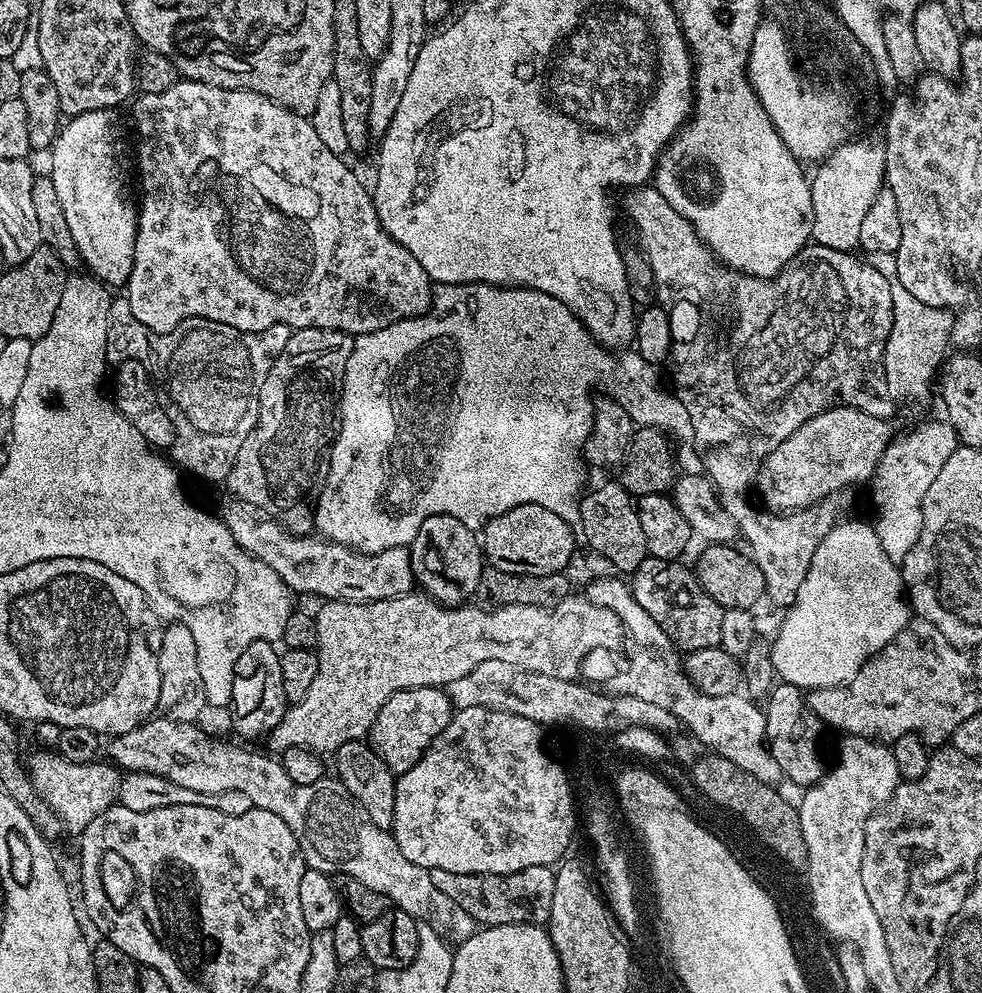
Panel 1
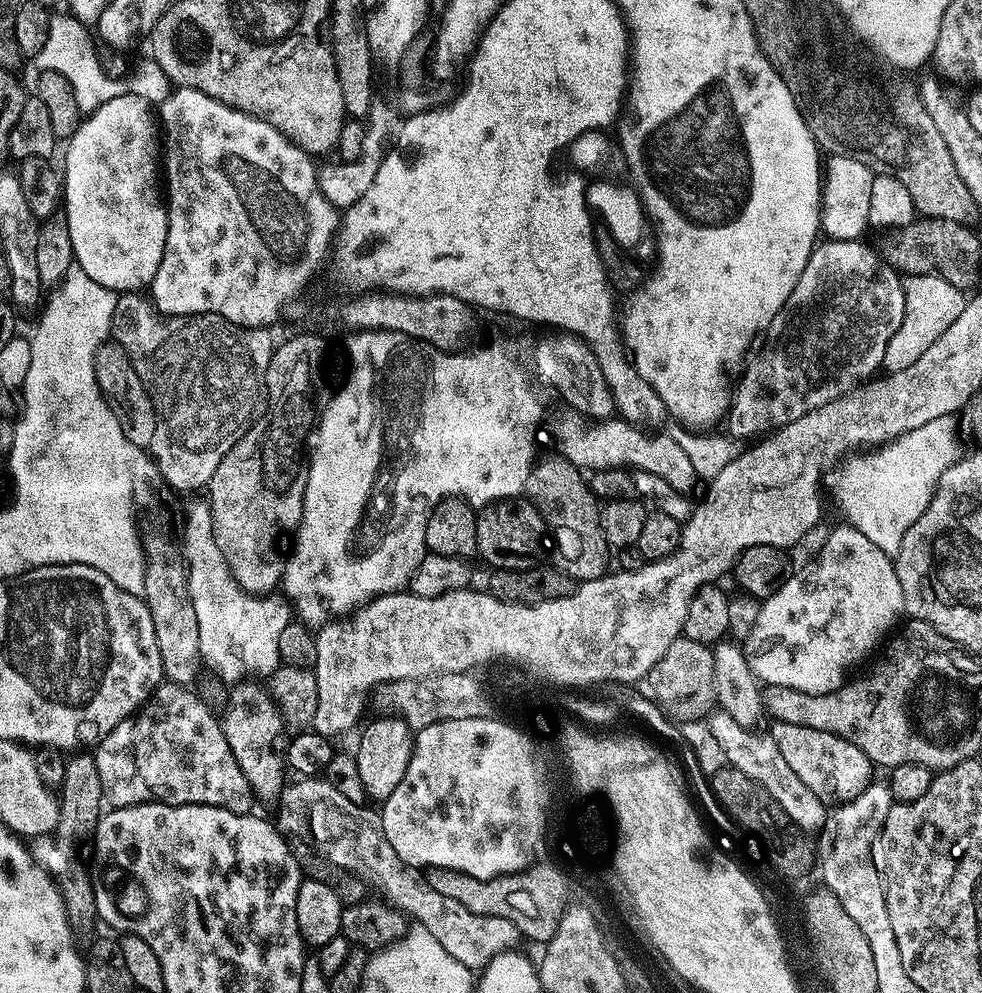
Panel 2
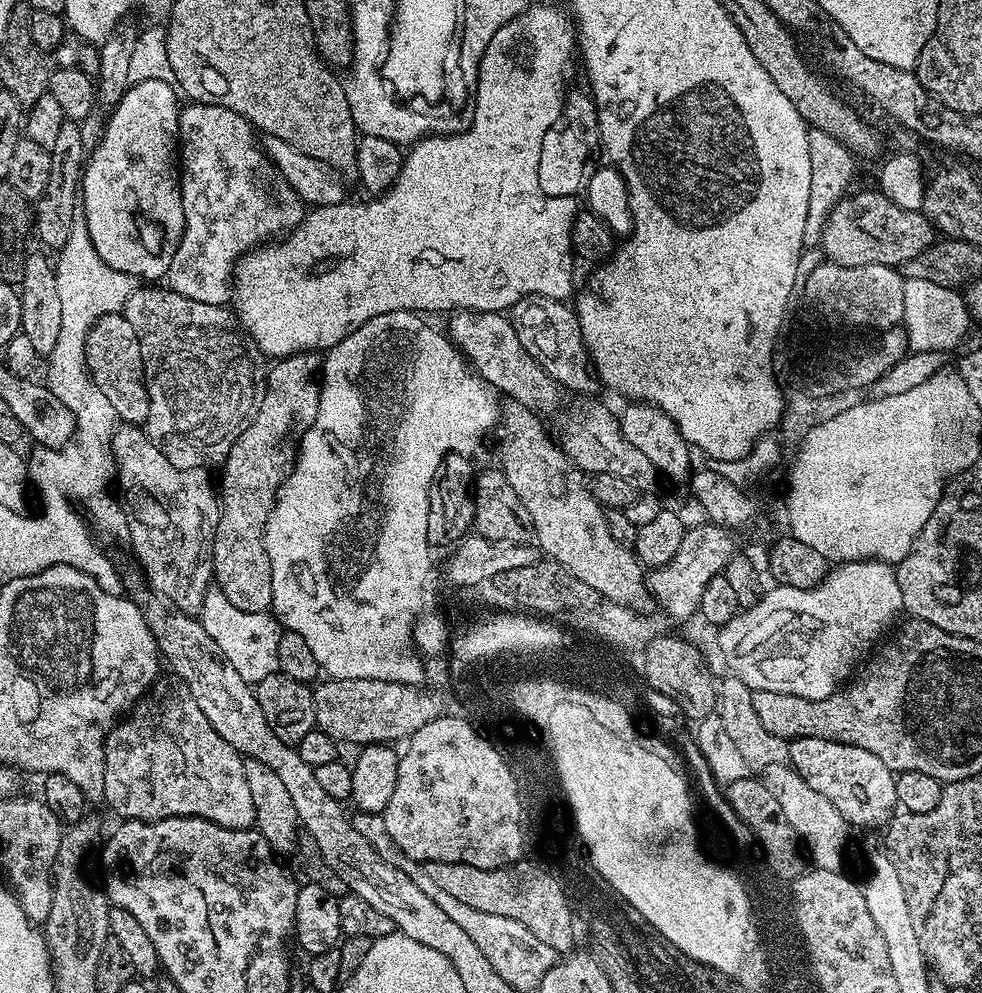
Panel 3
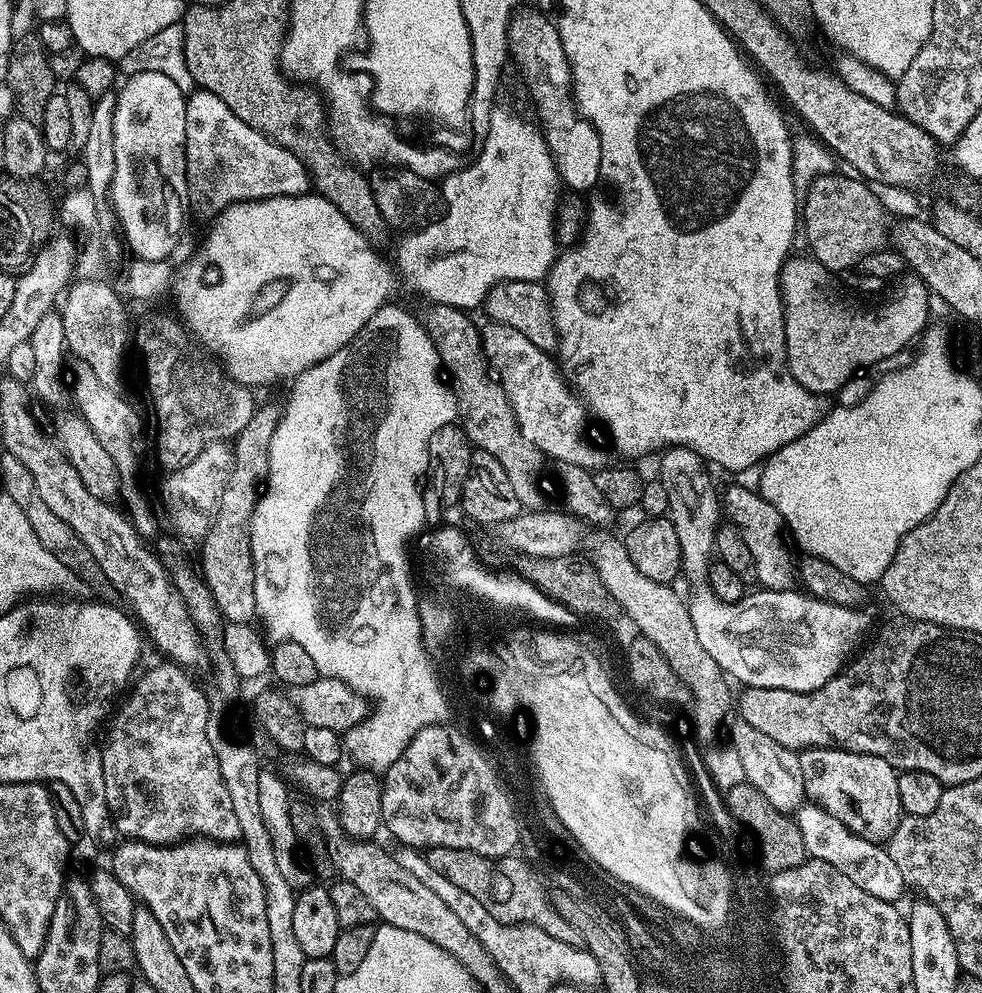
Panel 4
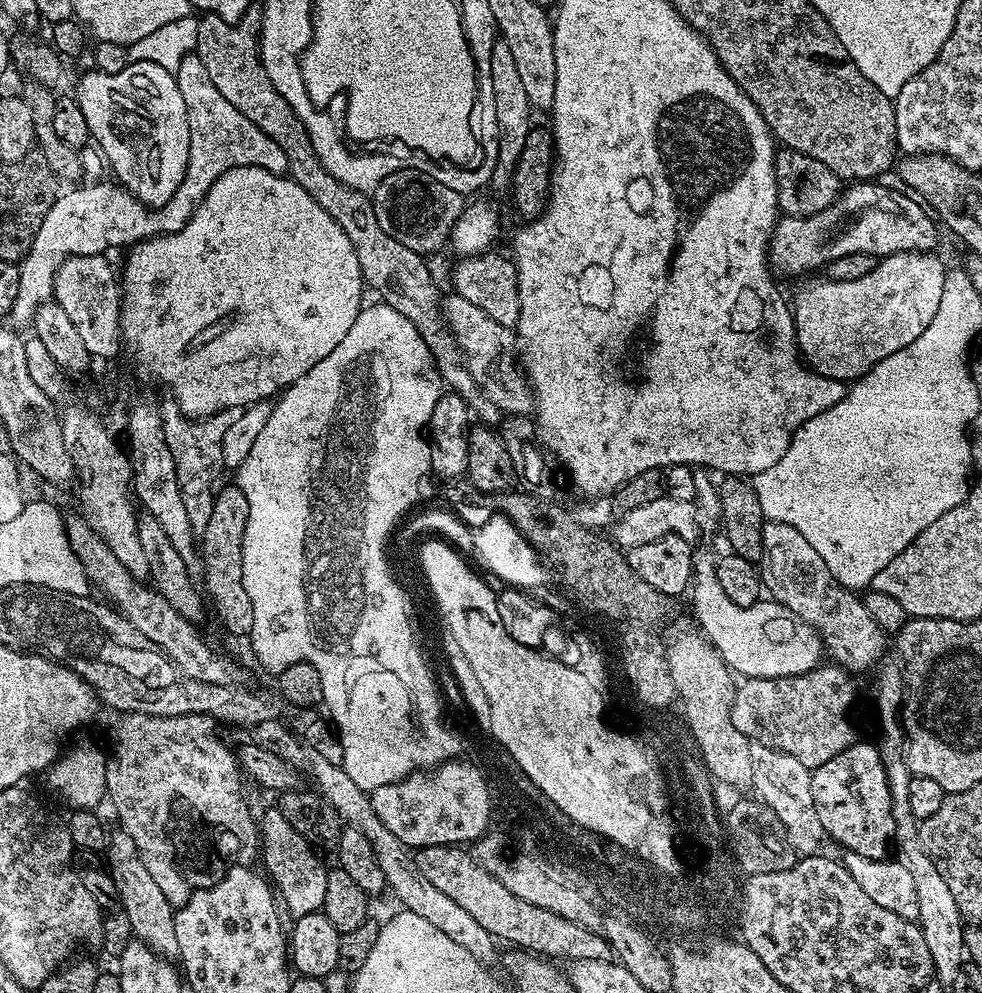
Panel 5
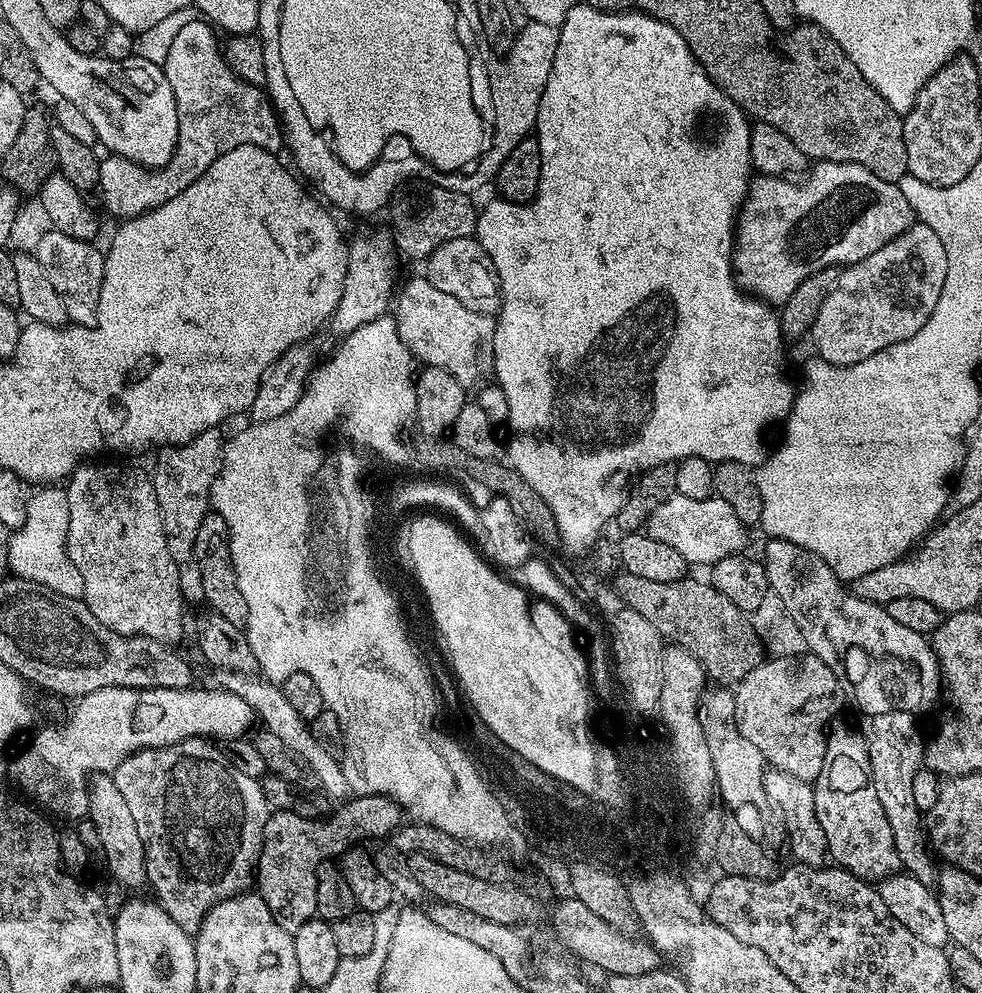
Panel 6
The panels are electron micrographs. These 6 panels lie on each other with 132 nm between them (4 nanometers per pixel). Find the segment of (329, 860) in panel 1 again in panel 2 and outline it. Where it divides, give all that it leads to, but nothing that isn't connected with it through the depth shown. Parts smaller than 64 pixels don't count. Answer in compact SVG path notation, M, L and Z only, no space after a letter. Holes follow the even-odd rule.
M312 778L301 784L304 784L301 788L287 789L288 808L296 815L293 830L304 832L308 828L308 836L320 855L317 857L327 863L337 864L339 868L347 868L363 883L375 891L377 888L381 892L379 895L392 907L400 909L405 917L415 923L426 926L426 930L438 938L438 943L446 949L450 958L458 958L462 966L478 970L497 952L511 949L515 945L512 943L521 939L514 922L506 922L506 918L474 914L466 910L462 902L454 902L454 898L445 898L443 894L438 894L438 890L433 890L417 869L404 864L402 858L394 854L394 846L386 842L379 815L375 811L371 812L368 806L350 802L350 798L334 790L334 786L330 786L330 782L323 778Z

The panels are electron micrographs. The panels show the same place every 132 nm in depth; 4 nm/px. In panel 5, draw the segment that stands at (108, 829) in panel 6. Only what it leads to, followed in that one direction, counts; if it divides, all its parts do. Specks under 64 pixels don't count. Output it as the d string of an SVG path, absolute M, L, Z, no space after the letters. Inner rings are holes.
M116 830L107 837L106 867L108 873L114 878L114 886L118 886L120 905L130 918L132 935L141 940L146 946L150 946L158 955L165 958L179 957L178 934L174 934L174 911L173 901L154 882L150 870L146 870L146 862L143 856L138 854L138 846L134 846L134 838L122 830Z

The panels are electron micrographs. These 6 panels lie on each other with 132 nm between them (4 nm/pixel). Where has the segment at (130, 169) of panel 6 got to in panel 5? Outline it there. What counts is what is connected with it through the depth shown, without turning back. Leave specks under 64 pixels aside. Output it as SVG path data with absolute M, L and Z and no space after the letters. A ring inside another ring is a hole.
M191 54L185 57L174 75L190 125L188 165L178 190L174 190L170 202L160 208L149 208L116 182L88 184L85 188L76 186L68 190L65 196L64 193L57 195L54 206L50 206L50 214L42 218L38 234L19 261L18 298L12 307L11 323L31 325L35 321L40 305L53 299L56 271L71 256L99 256L107 253L107 248L120 248L123 244L132 246L154 236L180 232L182 226L188 224L194 210L198 210L202 198L206 198L210 186L214 186L216 179L226 174L226 170L238 166L258 166L271 172L287 173L288 163L286 154L282 154L282 146L278 146L274 138L262 134L262 130L258 130L258 126L254 126L246 114L234 110L234 106L230 106L230 102L218 94L199 56Z

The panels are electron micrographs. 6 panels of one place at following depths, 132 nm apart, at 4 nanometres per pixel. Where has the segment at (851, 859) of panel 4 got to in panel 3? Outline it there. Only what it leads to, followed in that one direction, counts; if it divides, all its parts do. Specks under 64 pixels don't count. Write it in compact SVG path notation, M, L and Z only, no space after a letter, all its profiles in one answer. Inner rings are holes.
M787 763L770 765L762 772L762 779L766 790L770 790L774 798L778 798L790 826L794 826L794 830L806 845L811 863L817 868L841 871L840 863L844 860L844 847L848 844L848 832L850 833L850 826L842 818L842 814L838 814L833 804L822 798L818 790L813 790Z

